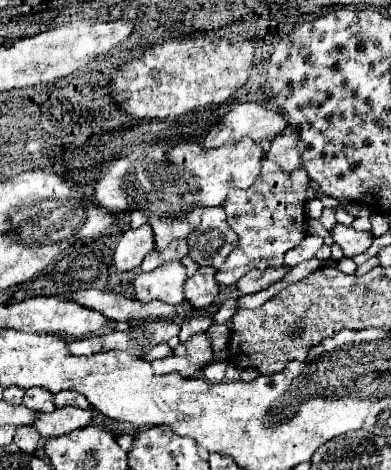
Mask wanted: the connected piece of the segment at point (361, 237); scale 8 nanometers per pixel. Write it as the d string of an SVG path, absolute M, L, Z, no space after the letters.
M336 225L334 233L334 243L338 243L344 251L344 257L354 257L358 253L366 253L366 249L372 245L374 241L374 235L370 231L354 231L352 227L346 227L346 225Z

